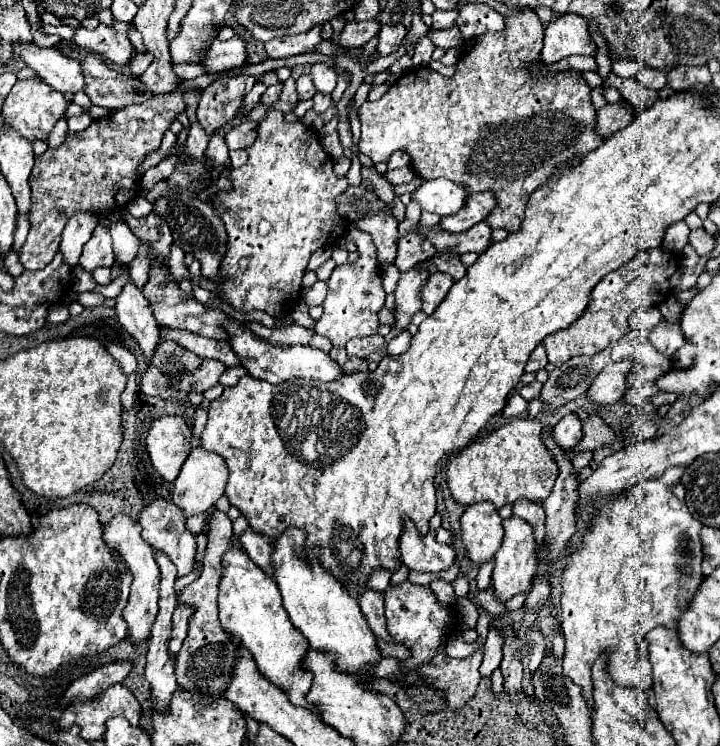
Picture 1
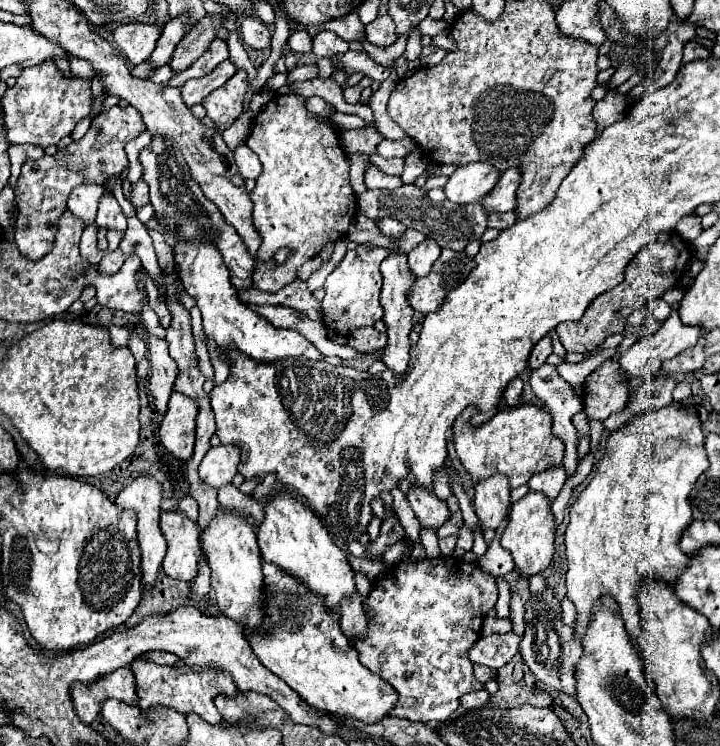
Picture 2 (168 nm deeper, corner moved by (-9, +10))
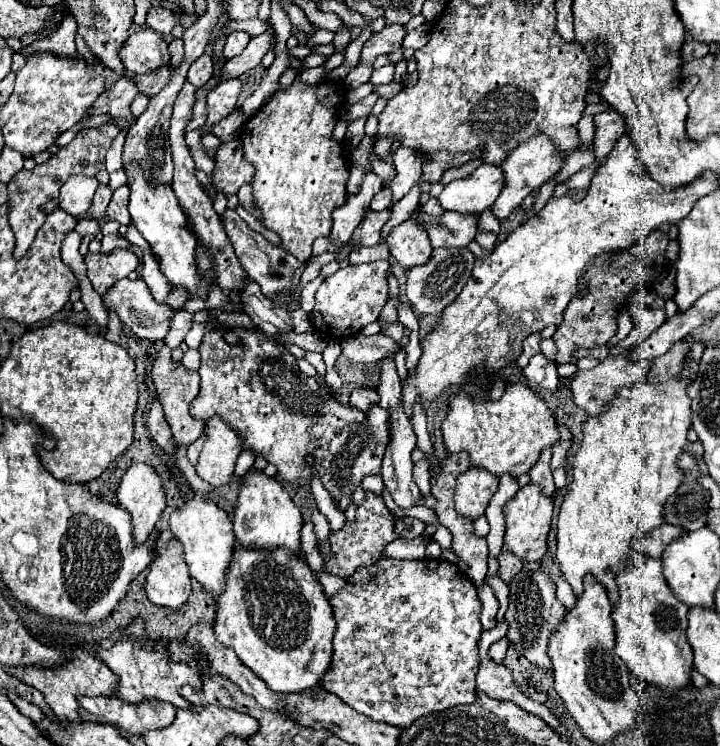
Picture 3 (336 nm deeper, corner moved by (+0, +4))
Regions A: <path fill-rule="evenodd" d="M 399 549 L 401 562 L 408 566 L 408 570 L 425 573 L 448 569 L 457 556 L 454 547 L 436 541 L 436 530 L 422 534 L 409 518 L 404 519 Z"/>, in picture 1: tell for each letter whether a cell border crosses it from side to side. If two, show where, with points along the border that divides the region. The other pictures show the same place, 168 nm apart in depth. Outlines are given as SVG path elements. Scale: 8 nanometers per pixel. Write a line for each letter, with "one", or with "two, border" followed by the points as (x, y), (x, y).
A: one

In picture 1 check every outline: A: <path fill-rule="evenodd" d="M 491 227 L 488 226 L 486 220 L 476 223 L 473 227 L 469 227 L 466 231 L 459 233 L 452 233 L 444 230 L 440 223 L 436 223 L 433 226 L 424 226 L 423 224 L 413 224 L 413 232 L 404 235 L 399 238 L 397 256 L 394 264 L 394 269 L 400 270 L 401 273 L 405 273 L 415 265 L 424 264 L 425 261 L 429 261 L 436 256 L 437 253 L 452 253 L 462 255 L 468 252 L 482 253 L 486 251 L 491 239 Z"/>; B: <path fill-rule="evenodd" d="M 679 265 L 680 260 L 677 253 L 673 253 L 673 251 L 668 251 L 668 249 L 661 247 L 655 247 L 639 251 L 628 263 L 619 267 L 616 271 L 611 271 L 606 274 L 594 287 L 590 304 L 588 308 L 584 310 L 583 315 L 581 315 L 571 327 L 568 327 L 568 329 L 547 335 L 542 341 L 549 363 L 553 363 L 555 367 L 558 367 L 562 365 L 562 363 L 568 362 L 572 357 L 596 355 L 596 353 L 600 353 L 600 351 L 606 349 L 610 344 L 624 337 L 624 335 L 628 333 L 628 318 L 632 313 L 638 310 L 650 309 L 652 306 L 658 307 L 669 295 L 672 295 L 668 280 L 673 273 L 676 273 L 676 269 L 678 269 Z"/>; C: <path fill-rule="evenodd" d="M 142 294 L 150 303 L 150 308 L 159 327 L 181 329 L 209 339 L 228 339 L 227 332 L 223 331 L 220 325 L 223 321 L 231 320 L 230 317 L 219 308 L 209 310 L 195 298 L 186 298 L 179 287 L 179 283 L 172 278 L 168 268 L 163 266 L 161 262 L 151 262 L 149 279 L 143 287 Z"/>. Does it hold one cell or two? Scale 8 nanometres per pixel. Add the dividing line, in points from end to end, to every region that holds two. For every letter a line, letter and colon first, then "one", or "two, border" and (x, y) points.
A: two, border (412, 232), (421, 234), (437, 252)
B: one
C: one

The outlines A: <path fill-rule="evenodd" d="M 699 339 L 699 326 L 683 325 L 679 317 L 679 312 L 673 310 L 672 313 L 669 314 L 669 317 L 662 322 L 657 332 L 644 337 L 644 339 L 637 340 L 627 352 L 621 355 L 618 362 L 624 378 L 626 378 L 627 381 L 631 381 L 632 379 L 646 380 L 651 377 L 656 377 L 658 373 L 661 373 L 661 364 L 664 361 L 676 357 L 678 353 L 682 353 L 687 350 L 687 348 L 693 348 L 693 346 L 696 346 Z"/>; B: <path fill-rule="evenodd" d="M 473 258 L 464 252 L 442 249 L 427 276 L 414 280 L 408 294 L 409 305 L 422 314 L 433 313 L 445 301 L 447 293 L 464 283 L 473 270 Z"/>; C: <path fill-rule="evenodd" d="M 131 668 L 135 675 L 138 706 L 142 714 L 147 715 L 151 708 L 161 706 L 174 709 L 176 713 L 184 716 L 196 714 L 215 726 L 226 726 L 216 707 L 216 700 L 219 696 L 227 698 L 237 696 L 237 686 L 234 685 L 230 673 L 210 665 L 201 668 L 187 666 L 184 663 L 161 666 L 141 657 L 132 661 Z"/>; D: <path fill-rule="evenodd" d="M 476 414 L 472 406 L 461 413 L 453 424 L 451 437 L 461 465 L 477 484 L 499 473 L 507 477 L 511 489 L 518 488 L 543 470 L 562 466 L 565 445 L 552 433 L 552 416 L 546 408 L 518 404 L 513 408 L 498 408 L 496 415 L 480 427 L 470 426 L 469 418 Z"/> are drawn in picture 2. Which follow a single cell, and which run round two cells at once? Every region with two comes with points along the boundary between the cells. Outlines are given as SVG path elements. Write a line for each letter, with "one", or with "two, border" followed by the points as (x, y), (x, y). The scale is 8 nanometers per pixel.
A: one
B: one
C: one
D: one

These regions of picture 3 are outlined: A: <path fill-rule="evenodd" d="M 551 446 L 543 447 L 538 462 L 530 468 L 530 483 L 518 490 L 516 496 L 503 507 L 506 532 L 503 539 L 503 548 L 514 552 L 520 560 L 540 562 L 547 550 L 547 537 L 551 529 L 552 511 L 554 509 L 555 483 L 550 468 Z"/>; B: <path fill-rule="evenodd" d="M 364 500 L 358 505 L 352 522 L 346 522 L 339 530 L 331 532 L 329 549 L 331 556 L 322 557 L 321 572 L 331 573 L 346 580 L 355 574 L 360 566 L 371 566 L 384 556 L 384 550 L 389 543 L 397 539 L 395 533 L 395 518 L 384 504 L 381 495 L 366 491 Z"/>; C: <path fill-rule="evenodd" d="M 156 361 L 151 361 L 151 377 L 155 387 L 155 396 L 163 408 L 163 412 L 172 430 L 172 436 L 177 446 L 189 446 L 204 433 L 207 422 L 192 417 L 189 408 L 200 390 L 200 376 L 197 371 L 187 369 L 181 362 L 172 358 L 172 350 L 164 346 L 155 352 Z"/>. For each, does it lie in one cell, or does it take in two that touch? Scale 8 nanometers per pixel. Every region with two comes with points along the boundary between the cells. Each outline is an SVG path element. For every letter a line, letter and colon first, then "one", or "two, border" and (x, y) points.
A: two, border (530, 483), (533, 482), (546, 494), (553, 496)
B: one
C: one

